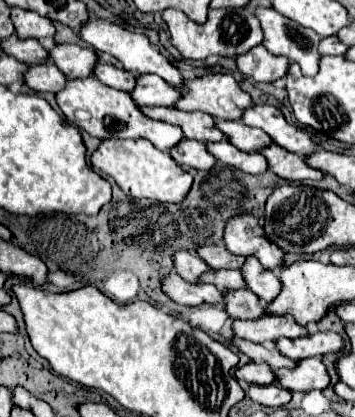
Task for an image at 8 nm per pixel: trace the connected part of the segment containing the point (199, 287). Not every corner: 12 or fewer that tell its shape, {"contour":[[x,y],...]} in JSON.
{"contour":[[176,272],[160,282],[162,292],[188,306],[222,304],[212,284],[188,284]]}

